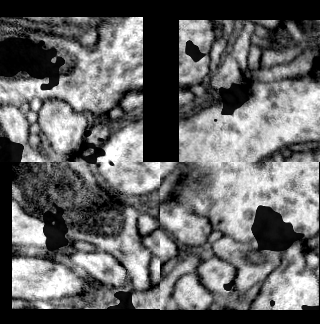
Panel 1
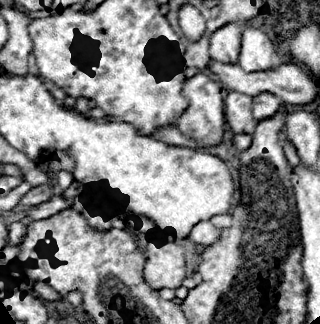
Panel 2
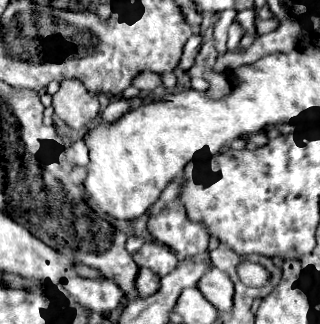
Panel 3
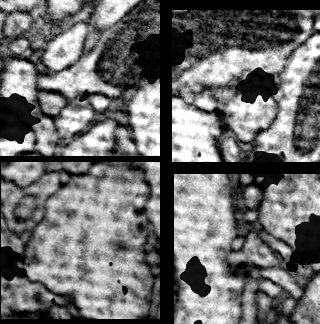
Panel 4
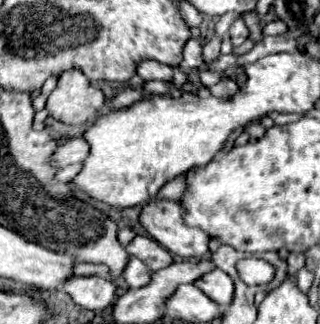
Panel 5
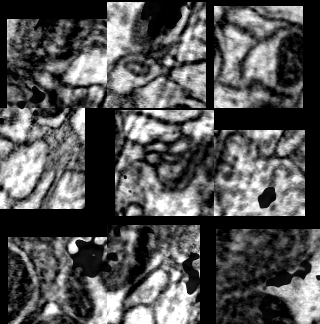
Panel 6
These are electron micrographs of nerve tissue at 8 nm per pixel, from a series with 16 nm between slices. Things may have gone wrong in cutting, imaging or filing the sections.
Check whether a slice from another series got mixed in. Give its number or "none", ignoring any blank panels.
6

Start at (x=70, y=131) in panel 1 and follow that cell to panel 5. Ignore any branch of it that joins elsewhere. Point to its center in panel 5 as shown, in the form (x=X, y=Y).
(x=74, y=98)

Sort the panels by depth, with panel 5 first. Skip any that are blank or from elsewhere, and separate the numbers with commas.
5, 2, 3, 4, 1

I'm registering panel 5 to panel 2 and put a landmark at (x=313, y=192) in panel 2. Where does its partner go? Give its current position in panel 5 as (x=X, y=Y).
(x=42, y=270)

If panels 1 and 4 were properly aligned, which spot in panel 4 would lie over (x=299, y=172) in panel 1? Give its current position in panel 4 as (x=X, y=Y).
(x=93, y=284)

